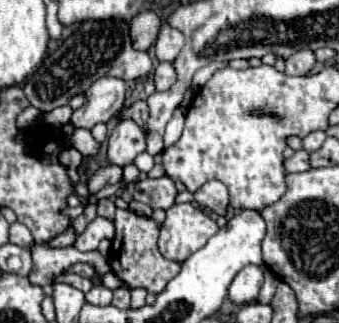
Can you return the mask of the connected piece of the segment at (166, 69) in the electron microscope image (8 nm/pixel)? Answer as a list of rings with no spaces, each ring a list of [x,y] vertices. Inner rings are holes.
[[[159,63],[159,67],[155,69],[155,85],[157,85],[157,91],[167,91],[175,85],[177,81],[177,73],[175,73],[175,67],[173,63]]]

